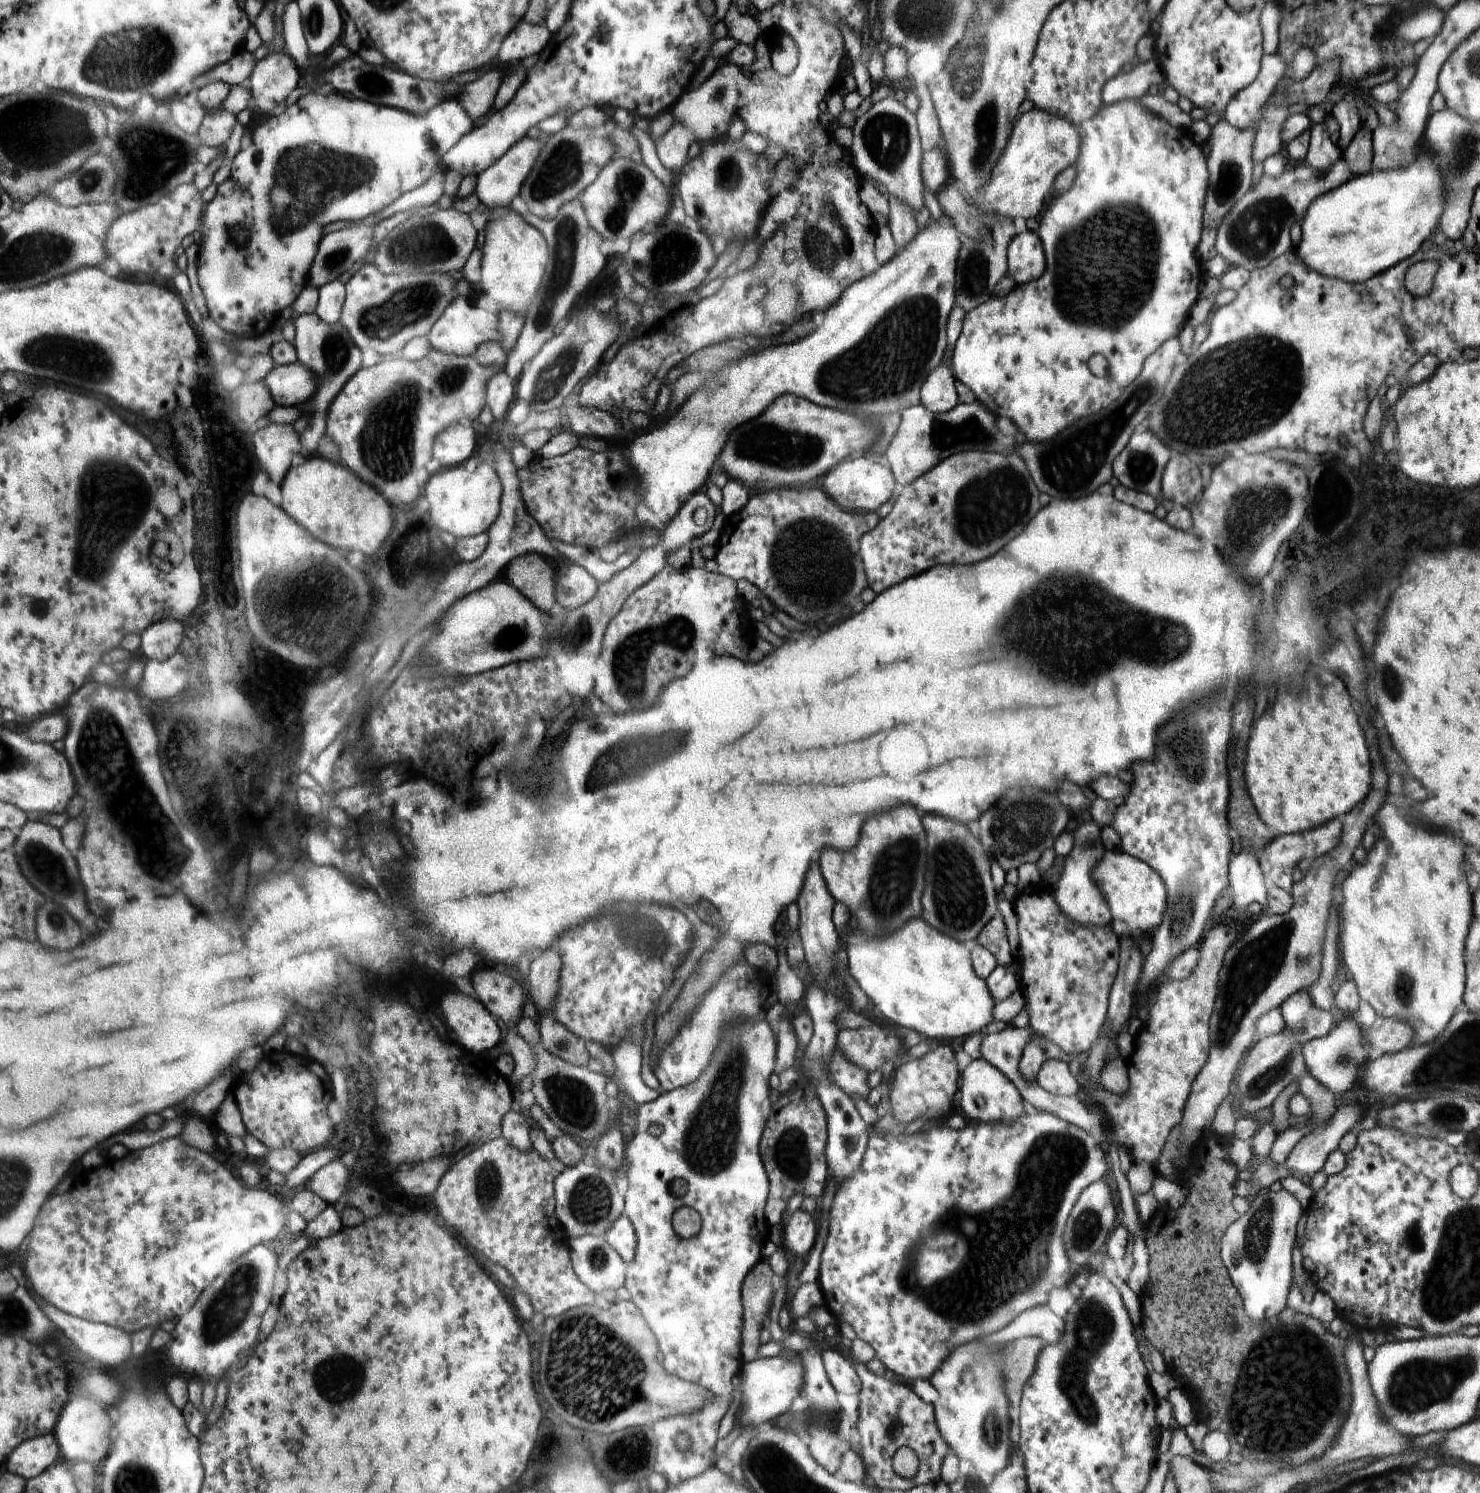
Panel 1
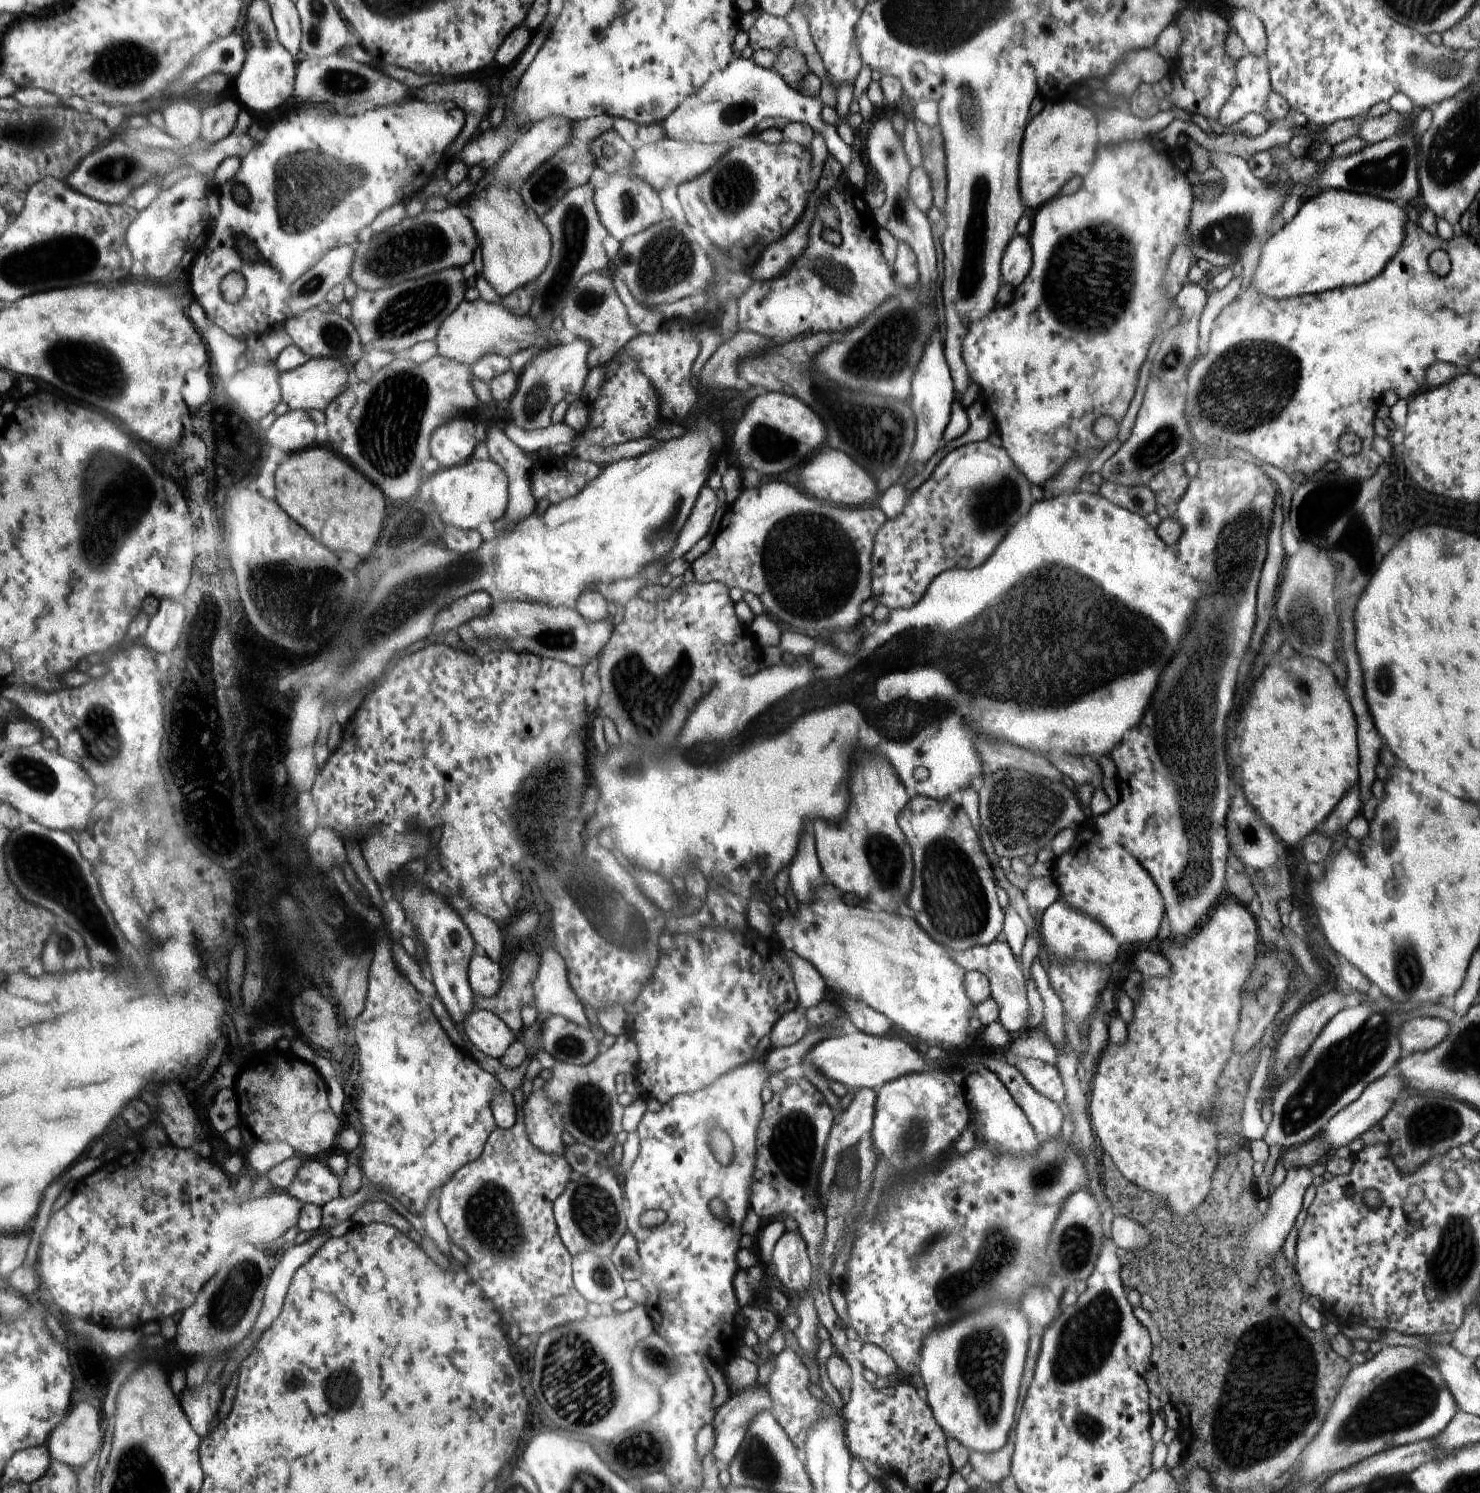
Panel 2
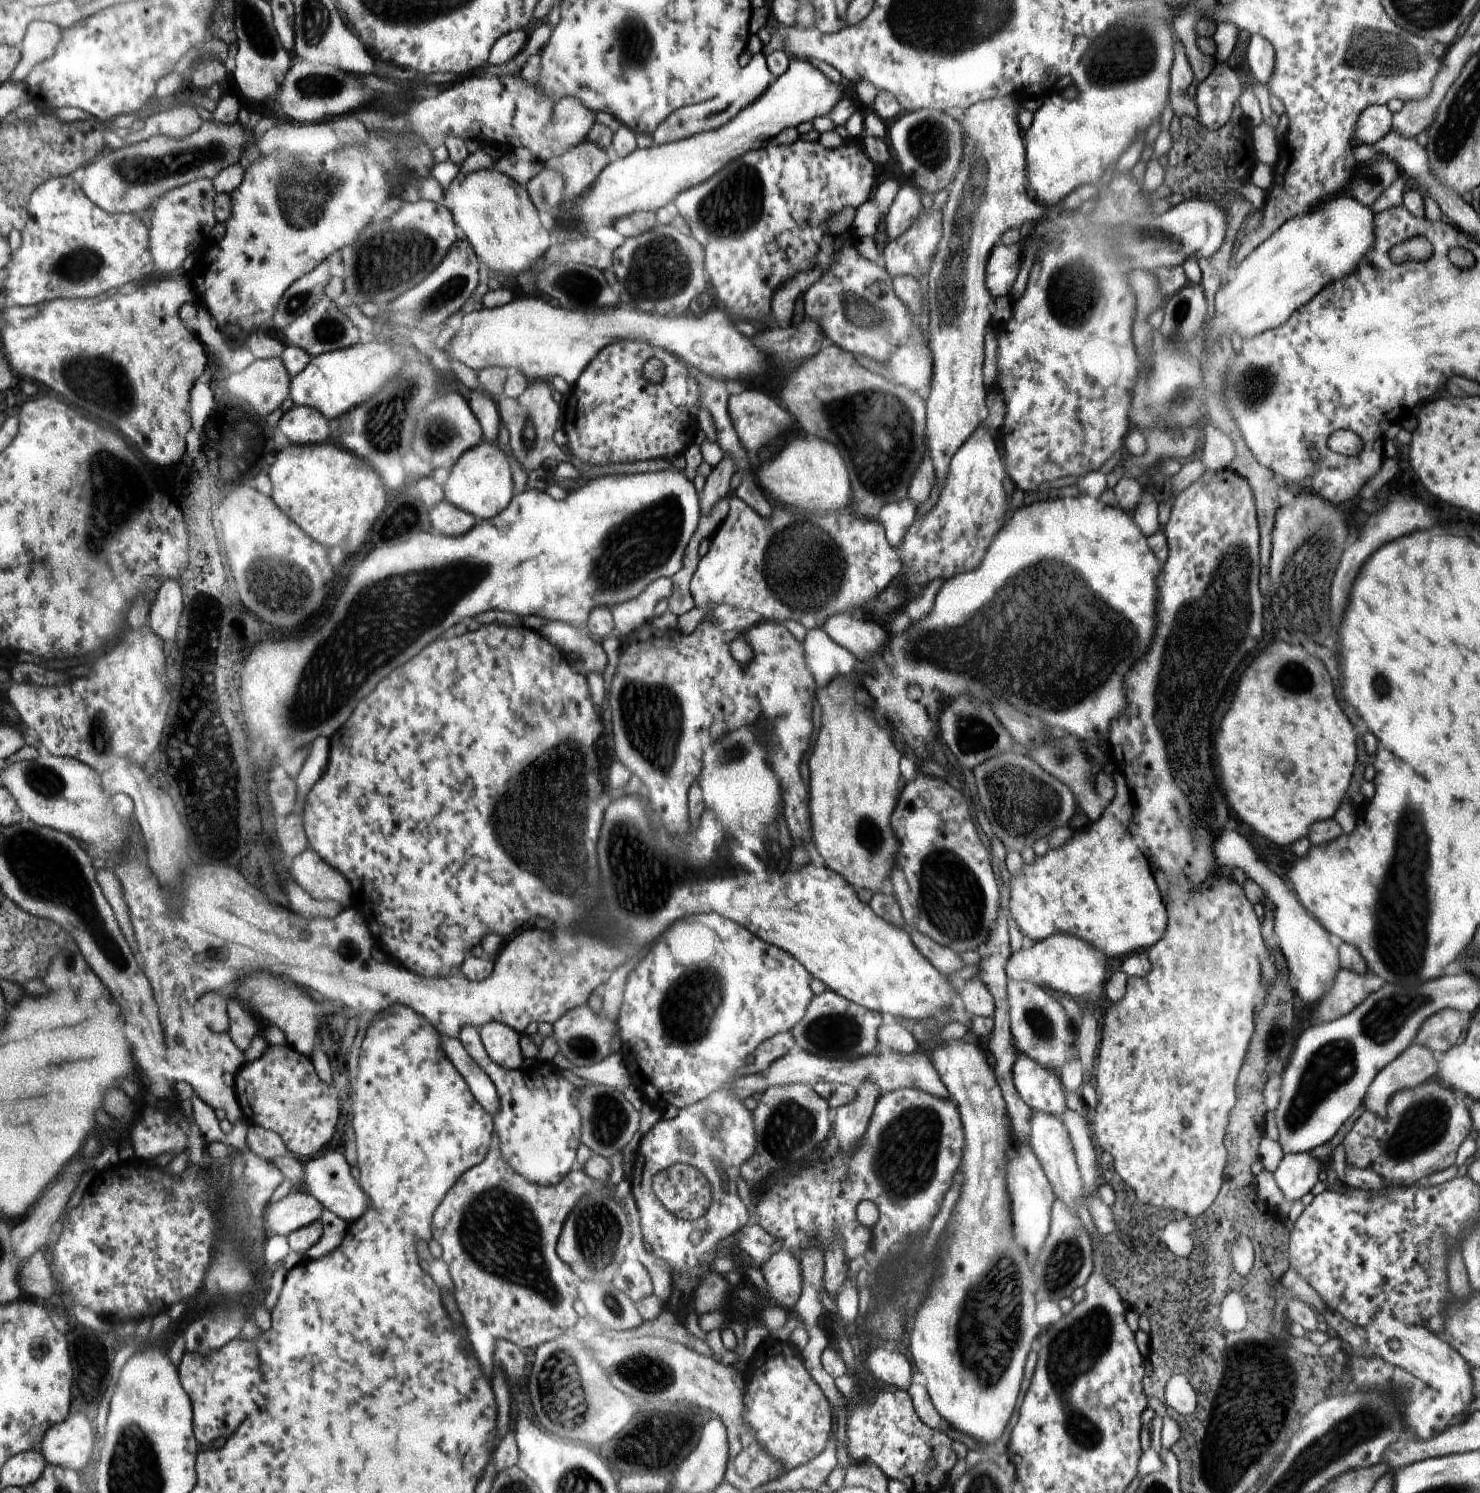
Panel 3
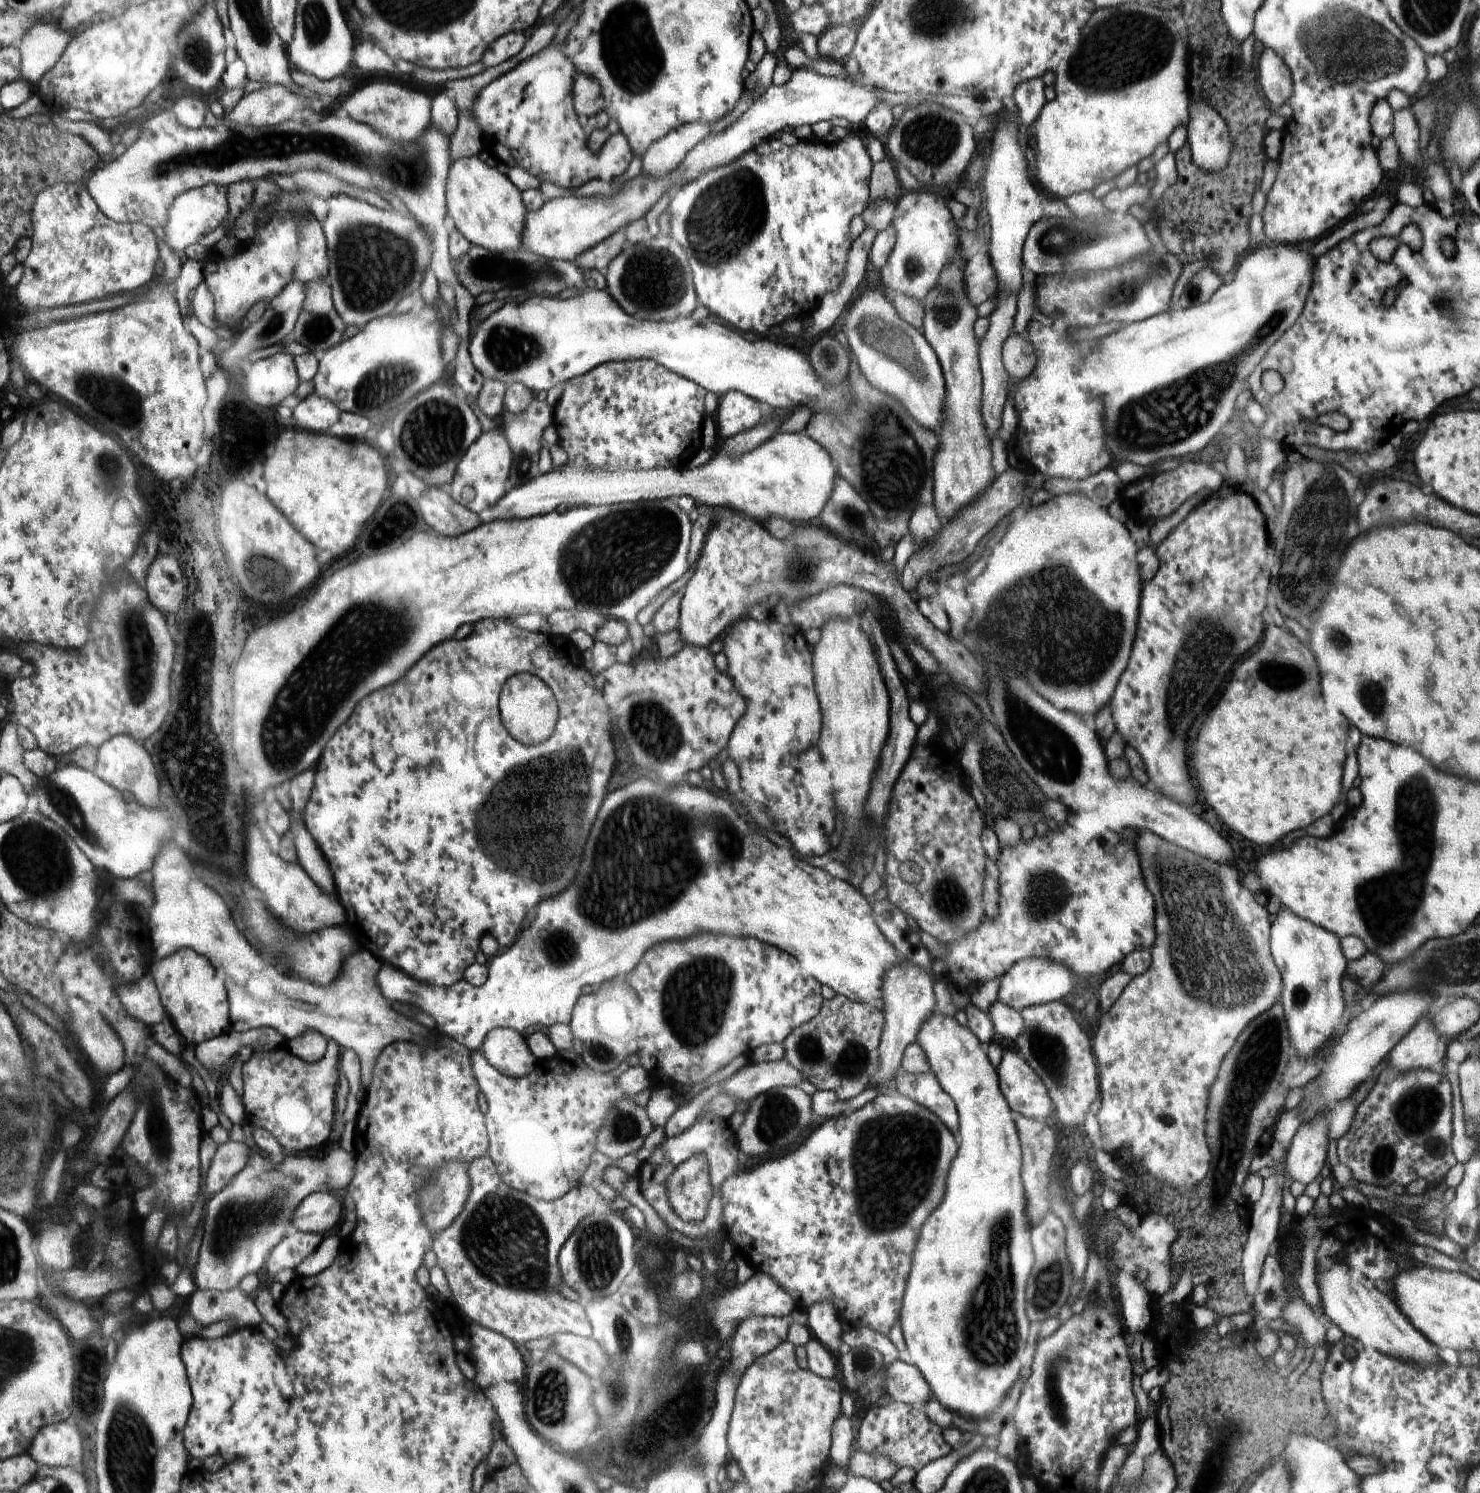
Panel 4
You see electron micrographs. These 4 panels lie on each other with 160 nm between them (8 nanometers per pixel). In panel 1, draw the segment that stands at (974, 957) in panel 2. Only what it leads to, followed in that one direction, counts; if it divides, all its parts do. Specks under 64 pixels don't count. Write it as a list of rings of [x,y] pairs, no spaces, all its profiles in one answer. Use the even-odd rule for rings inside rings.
[[[1000,914],[991,918],[990,924],[986,926],[975,938],[974,942],[982,945],[982,948],[991,951],[996,959],[997,966],[1007,967],[1014,961],[1008,945],[1008,936],[1006,935],[1006,926]]]

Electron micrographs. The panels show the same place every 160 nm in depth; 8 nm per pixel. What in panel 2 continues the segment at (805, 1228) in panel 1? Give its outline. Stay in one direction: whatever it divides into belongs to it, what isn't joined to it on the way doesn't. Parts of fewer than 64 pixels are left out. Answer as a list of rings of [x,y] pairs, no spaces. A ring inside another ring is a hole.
[[[787,1232],[778,1239],[771,1252],[773,1276],[788,1294],[805,1294],[811,1286],[811,1260],[800,1232]]]

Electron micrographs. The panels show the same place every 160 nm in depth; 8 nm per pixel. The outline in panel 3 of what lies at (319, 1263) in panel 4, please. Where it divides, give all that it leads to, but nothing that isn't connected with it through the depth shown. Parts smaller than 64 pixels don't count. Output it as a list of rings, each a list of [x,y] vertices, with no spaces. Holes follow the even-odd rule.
[[[326,1209],[323,1210],[320,1221],[323,1224],[320,1240],[305,1252],[304,1259],[318,1260],[324,1258],[343,1244],[347,1223],[342,1222],[340,1218]]]

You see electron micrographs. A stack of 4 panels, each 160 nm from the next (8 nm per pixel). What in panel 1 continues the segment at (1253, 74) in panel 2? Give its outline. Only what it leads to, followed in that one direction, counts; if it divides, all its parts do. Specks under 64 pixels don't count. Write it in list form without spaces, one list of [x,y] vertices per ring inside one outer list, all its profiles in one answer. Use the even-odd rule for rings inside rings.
[[[1278,54],[1262,56],[1256,78],[1232,98],[1223,112],[1232,128],[1246,130],[1250,122],[1254,122],[1288,68],[1284,58]]]

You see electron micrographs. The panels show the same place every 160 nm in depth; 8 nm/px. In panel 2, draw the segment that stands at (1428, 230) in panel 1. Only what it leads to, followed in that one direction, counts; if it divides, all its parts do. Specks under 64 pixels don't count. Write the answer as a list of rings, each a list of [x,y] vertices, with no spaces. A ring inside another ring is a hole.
[[[1320,190],[1305,196],[1294,218],[1265,242],[1248,285],[1264,298],[1281,301],[1368,282],[1401,249],[1408,221],[1396,201],[1370,197],[1368,192]]]

